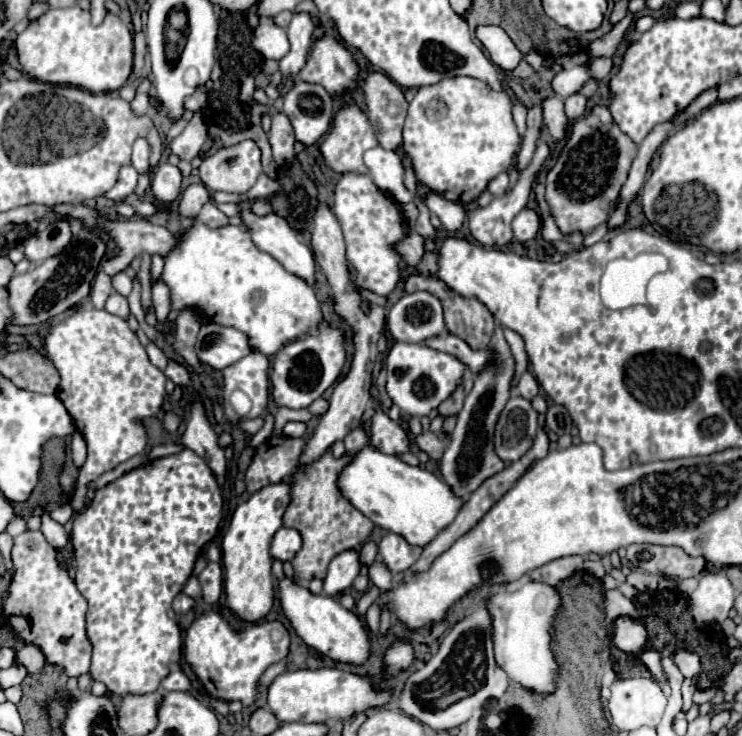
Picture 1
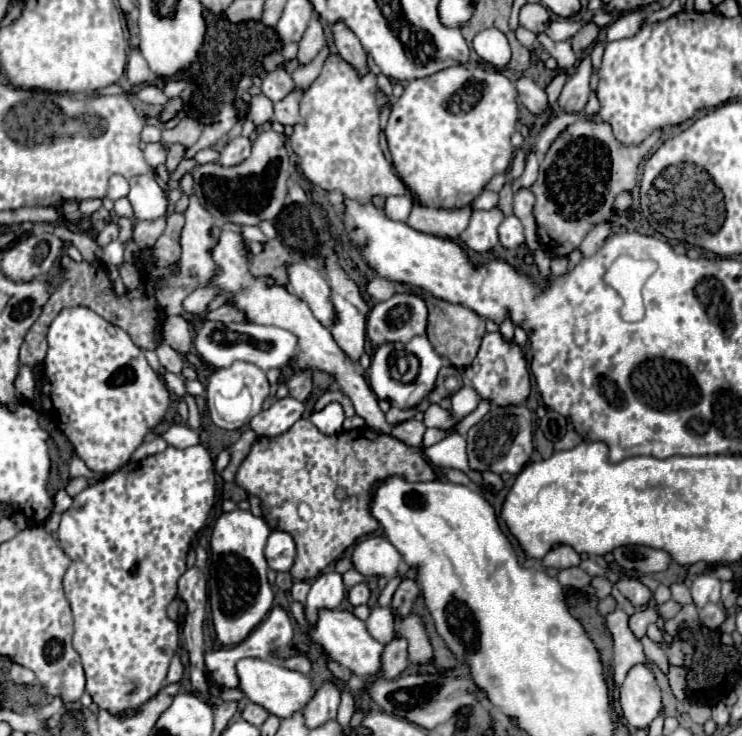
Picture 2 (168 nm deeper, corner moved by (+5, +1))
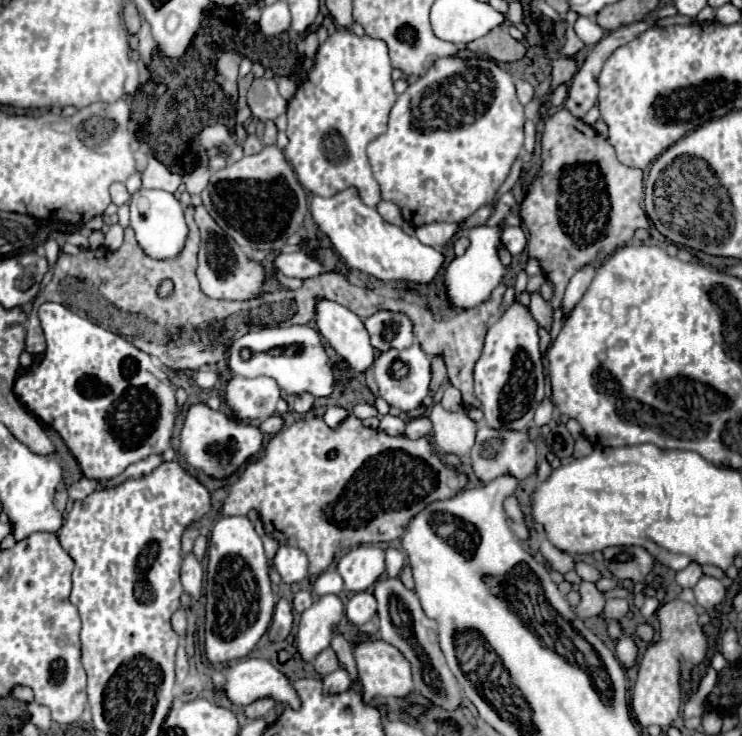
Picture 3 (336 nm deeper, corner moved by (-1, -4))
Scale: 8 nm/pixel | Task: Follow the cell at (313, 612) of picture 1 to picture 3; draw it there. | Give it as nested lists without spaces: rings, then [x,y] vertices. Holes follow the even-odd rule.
[[[361,637],[355,647],[355,661],[357,661],[357,669],[359,669],[359,679],[363,687],[363,701],[369,704],[375,697],[407,697],[413,691],[413,679],[411,679],[411,667],[409,661],[405,661],[405,657],[401,657],[401,653],[381,641],[381,639],[369,639],[369,637]]]

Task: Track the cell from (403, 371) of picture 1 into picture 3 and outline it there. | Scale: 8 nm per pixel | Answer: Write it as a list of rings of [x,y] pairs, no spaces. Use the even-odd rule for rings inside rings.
[[[415,341],[409,349],[389,349],[381,353],[373,363],[373,377],[379,387],[379,395],[391,405],[401,409],[403,413],[413,411],[421,405],[421,401],[429,395],[429,383],[431,383],[431,359],[421,349],[421,345]]]

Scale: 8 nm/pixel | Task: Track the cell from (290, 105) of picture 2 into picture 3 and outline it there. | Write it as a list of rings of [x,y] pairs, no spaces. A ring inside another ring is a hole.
[[[255,79],[247,91],[247,103],[259,119],[277,119],[287,111],[287,101],[281,97],[273,79]]]

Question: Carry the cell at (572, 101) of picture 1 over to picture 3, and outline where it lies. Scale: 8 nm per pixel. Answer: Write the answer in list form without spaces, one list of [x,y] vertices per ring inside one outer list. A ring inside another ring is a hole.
[[[645,21],[641,23],[633,23],[627,27],[621,27],[613,33],[609,33],[607,37],[603,37],[595,49],[589,53],[589,57],[585,59],[585,63],[581,65],[581,69],[575,73],[575,77],[569,83],[569,95],[565,99],[565,109],[575,115],[577,119],[583,119],[585,113],[597,103],[597,95],[599,95],[599,85],[597,85],[597,77],[607,61],[607,57],[621,45],[629,43],[633,37],[637,37],[639,33],[647,31],[649,25]]]

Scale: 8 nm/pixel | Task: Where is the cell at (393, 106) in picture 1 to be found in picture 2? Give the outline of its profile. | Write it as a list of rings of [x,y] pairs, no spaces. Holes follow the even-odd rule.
[[[337,20],[333,26],[333,36],[335,36],[335,46],[339,50],[339,54],[353,64],[359,72],[367,70],[367,58],[365,58],[365,50],[359,42],[359,38],[347,28],[347,24],[343,24],[341,20]]]

